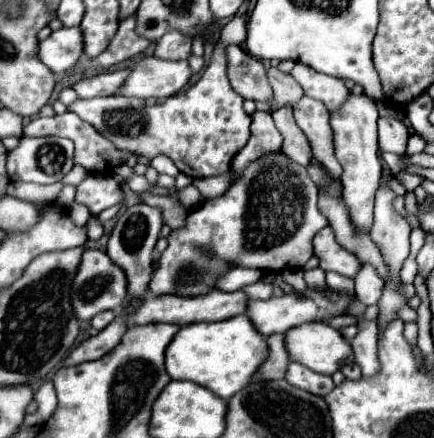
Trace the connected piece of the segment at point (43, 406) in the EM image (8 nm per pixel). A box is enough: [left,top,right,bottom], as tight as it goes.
[35,380,55,422]

